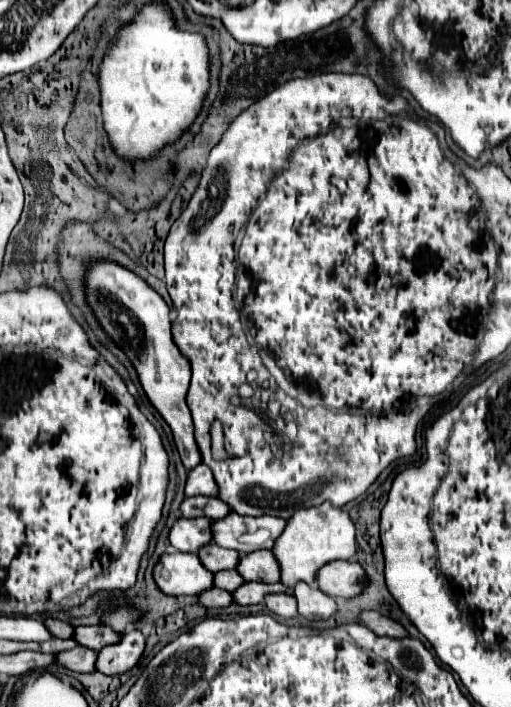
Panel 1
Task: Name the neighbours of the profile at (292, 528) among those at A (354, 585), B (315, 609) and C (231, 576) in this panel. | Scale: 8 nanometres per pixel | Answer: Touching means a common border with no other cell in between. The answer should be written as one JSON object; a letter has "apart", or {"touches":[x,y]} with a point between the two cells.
{"A":{"touches":[328,563]},"B":{"touches":[305,583]},"C":"apart"}

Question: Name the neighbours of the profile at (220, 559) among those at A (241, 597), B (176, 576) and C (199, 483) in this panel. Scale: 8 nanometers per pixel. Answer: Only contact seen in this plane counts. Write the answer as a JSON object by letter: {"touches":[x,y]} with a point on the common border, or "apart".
{"A":"apart","B":{"touches":[203,565]},"C":"apart"}

